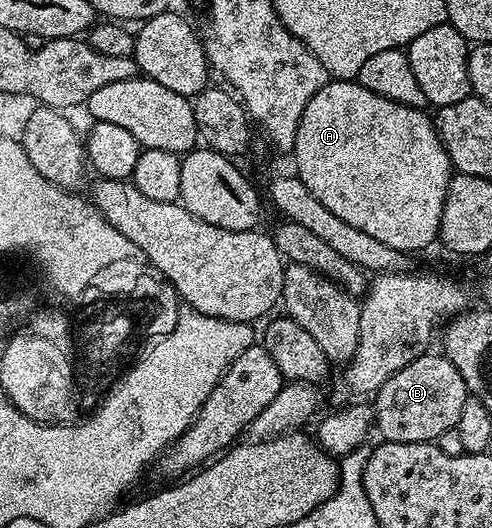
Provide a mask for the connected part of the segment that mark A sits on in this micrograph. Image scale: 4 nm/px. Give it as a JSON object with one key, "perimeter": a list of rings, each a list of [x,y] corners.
{"perimeter":[[[331,79],[307,103],[303,119],[299,119],[299,131],[291,150],[297,164],[295,176],[343,223],[367,231],[367,235],[379,239],[379,243],[387,243],[387,247],[406,251],[425,249],[438,240],[451,176],[449,153],[437,133],[434,118],[427,114],[425,109],[383,99],[383,95],[367,91],[356,79]]]}

